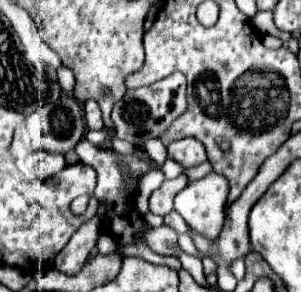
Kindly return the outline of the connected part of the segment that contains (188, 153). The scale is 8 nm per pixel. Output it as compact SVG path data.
M186 137L168 145L168 157L178 161L182 167L196 167L206 161L206 149L198 139Z

